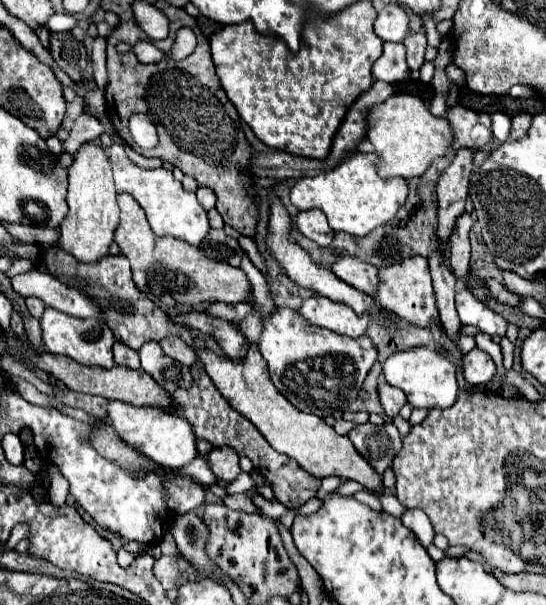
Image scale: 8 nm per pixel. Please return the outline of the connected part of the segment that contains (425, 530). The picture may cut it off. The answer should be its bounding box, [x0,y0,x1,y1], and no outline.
[402,509,434,547]

